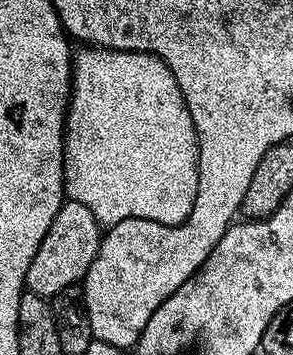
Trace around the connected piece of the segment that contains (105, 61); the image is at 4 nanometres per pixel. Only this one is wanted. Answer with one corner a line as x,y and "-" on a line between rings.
83,47
74,54
71,62
71,95
67,102
67,119
63,123
63,191
70,200
85,203
89,211
99,220
100,226
110,227
121,223
121,219
145,221
159,227
179,225
193,211
199,186
199,140
189,115
189,107
177,87
173,71
154,53
130,53
120,49

